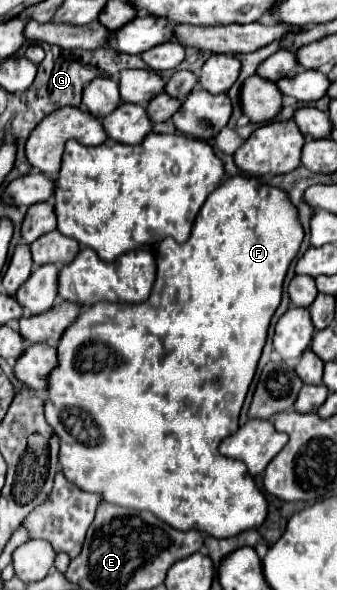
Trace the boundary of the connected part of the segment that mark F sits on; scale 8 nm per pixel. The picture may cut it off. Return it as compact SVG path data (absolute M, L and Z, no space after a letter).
M230 177L226 179L202 205L190 239L186 243L176 243L174 239L164 239L158 245L156 255L156 281L152 287L150 297L144 303L138 305L124 305L124 303L96 303L76 317L76 321L64 331L58 343L58 365L48 375L48 399L44 403L44 415L48 425L54 429L54 435L60 441L60 453L58 463L60 471L68 481L78 485L84 491L102 493L106 495L108 503L130 507L130 509L142 509L152 511L156 517L166 521L168 525L180 529L180 531L206 531L208 535L216 539L232 537L240 531L254 529L262 525L268 513L268 505L264 495L256 489L254 479L248 475L246 465L228 459L218 453L218 445L224 437L232 435L238 429L238 415L244 403L244 397L248 393L248 387L252 383L258 359L262 355L262 347L266 343L268 325L270 319L280 305L282 299L282 281L288 271L288 265L296 257L300 243L304 239L302 225L298 221L296 207L290 203L284 191L276 187L268 187L264 183L258 183L256 179L248 177Z

